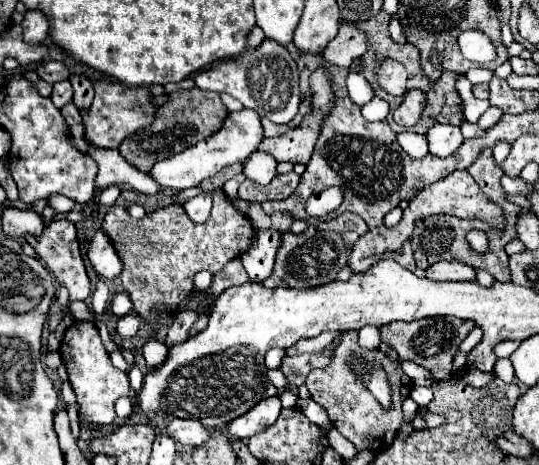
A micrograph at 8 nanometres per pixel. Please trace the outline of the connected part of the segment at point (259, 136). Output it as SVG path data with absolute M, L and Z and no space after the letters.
M242 108L240 112L230 112L222 124L222 128L200 140L198 144L190 146L188 150L168 158L168 160L162 160L162 162L156 162L154 168L150 170L150 174L154 176L156 182L160 182L162 188L178 188L178 190L186 190L186 188L192 188L196 184L200 184L202 180L218 174L222 168L230 166L230 164L244 164L244 160L256 152L258 144L264 140L264 128L262 128L262 122L260 122L260 116L254 112L254 110L248 110L248 108Z

